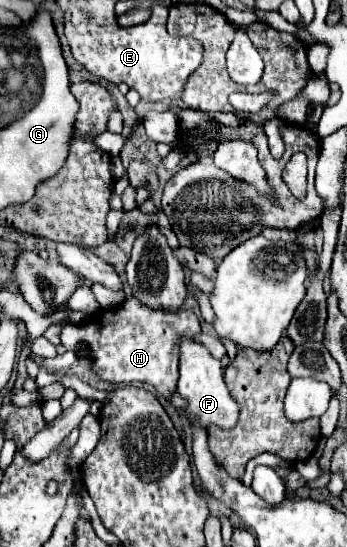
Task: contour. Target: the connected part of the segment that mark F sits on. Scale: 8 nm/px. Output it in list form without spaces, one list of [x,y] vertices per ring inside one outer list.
[[[182,341],[178,393],[180,393],[182,399],[186,399],[186,409],[184,411],[186,411],[188,419],[194,421],[204,431],[210,431],[210,427],[234,429],[234,425],[238,423],[240,405],[234,401],[234,397],[228,393],[228,389],[224,385],[222,365],[198,341]]]

